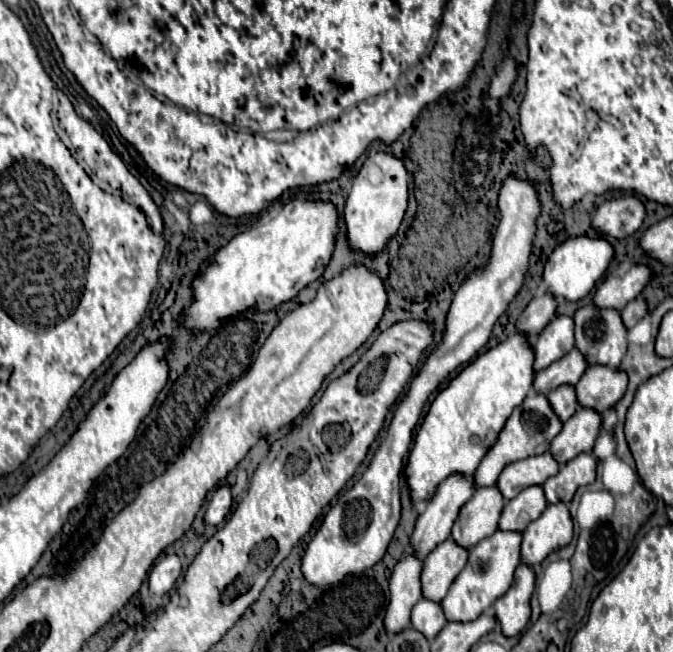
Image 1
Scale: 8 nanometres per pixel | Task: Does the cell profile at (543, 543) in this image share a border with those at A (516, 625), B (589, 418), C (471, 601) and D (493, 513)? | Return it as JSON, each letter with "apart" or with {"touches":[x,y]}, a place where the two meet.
{"A":{"touches":[527,564]},"B":"apart","C":{"touches":[520,548]},"D":"apart"}

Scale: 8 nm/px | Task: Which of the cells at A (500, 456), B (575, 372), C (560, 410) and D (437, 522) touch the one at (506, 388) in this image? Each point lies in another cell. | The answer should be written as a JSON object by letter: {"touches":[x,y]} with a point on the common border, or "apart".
{"A":{"touches":[500,432]},"B":{"touches":[532,380]},"C":"apart","D":{"touches":[447,478]}}

